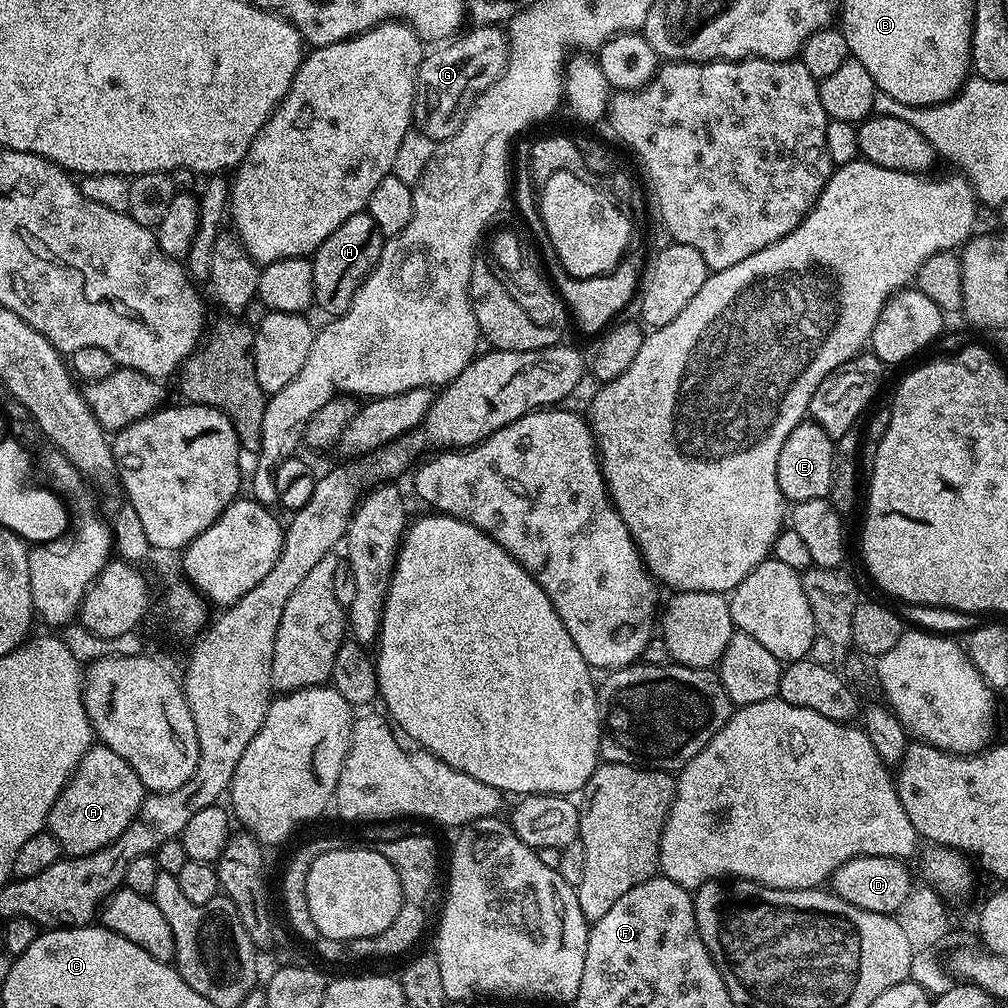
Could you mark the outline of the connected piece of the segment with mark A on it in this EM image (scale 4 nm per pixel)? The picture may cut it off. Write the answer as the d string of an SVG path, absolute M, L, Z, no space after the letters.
M97 743L78 762L72 777L54 802L48 815L47 831L58 838L65 857L89 856L114 842L138 814L146 795L143 782L134 774L126 758L118 758L114 750Z

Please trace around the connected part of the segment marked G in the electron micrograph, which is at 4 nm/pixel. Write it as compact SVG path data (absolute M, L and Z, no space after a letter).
M481 24L469 29L433 47L436 49L425 55L416 75L412 118L415 127L435 142L449 140L459 132L476 97L504 73L508 61L508 38L503 27Z

